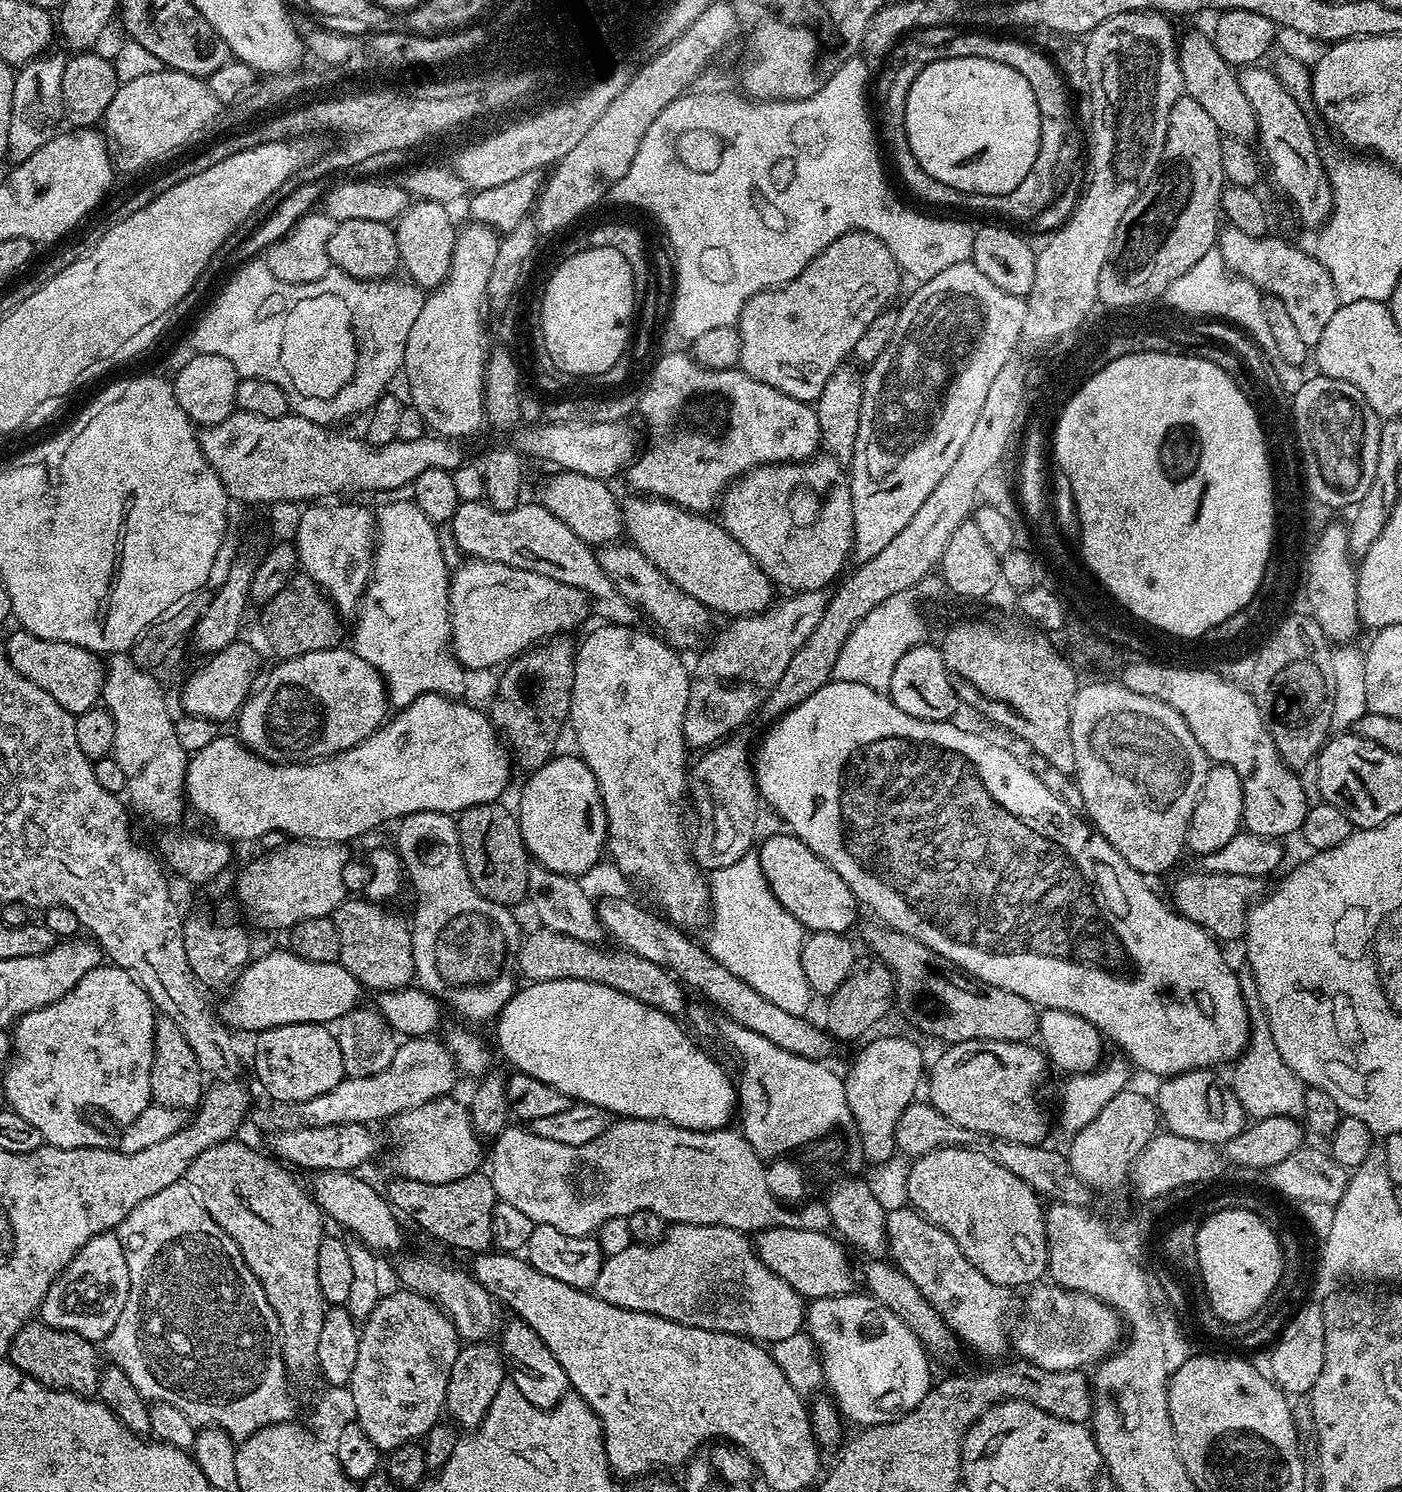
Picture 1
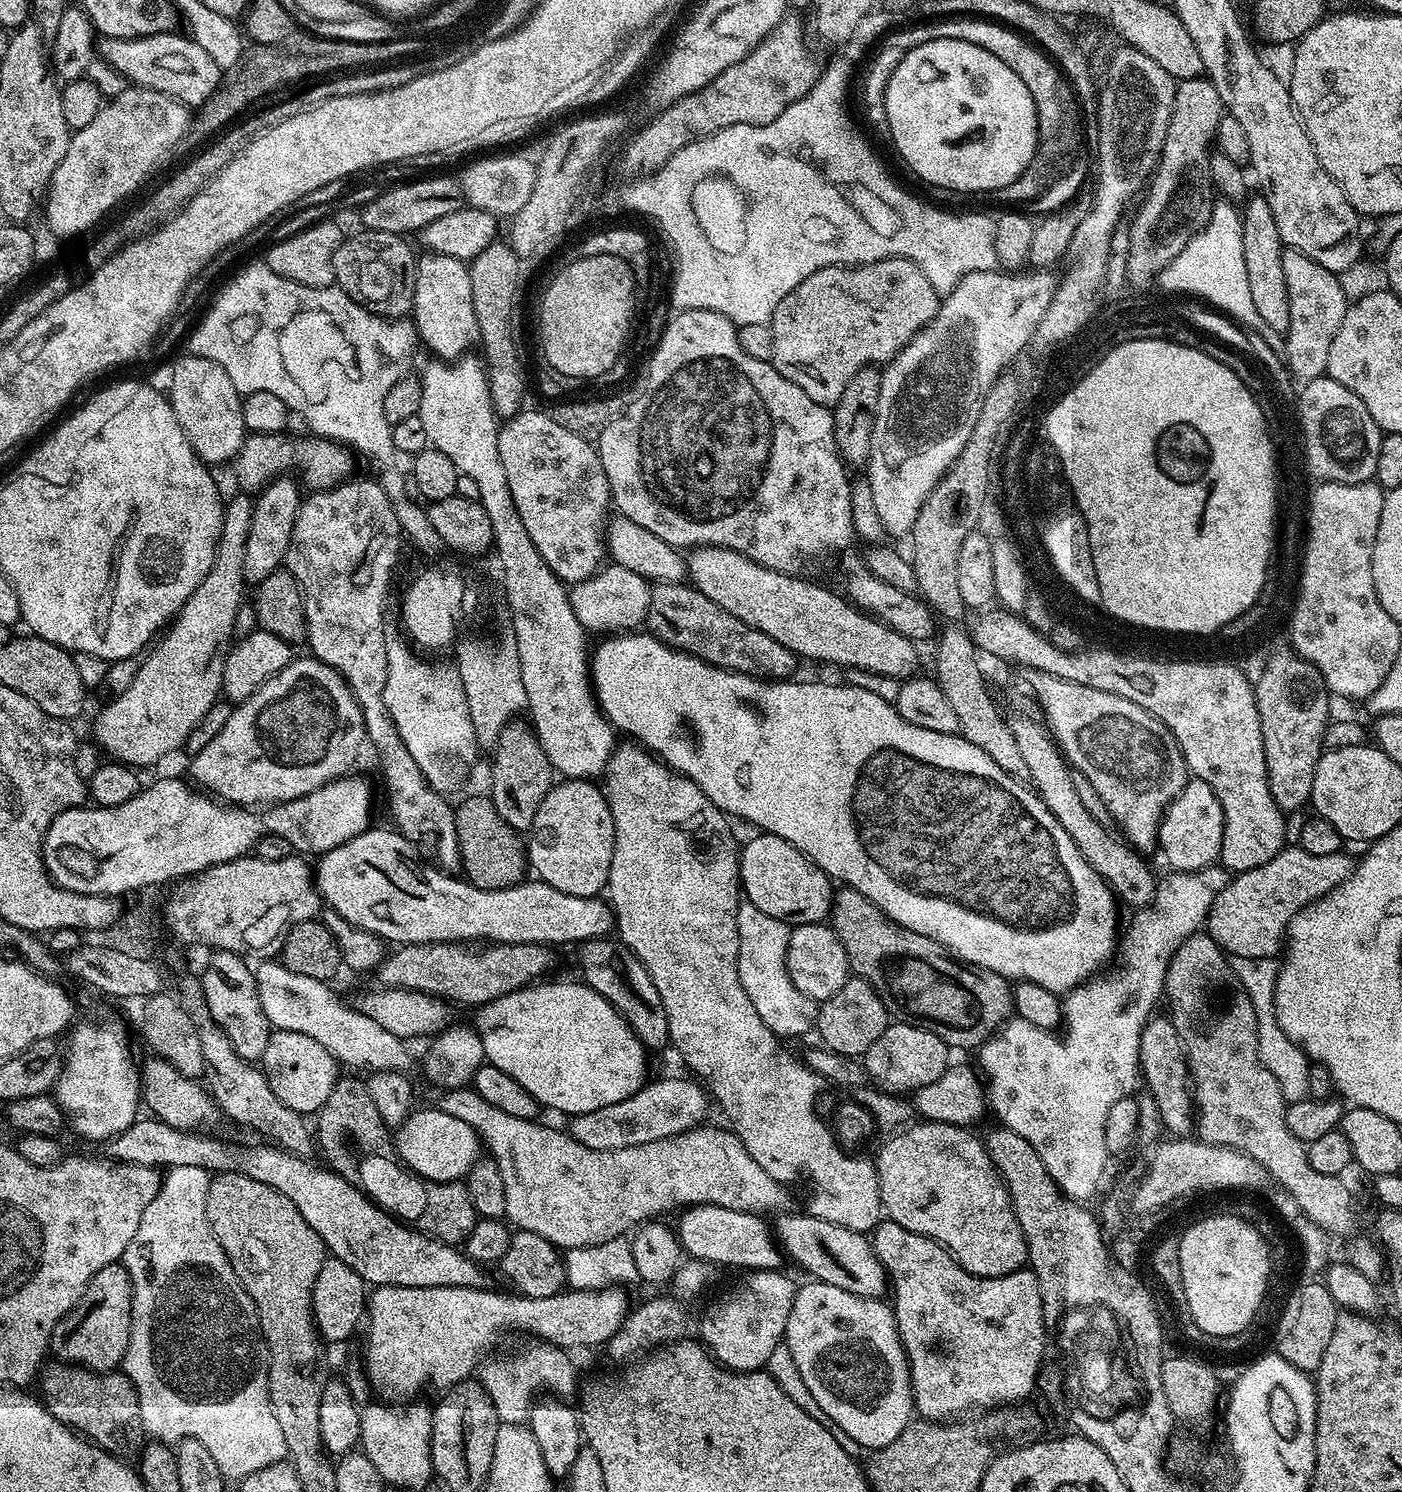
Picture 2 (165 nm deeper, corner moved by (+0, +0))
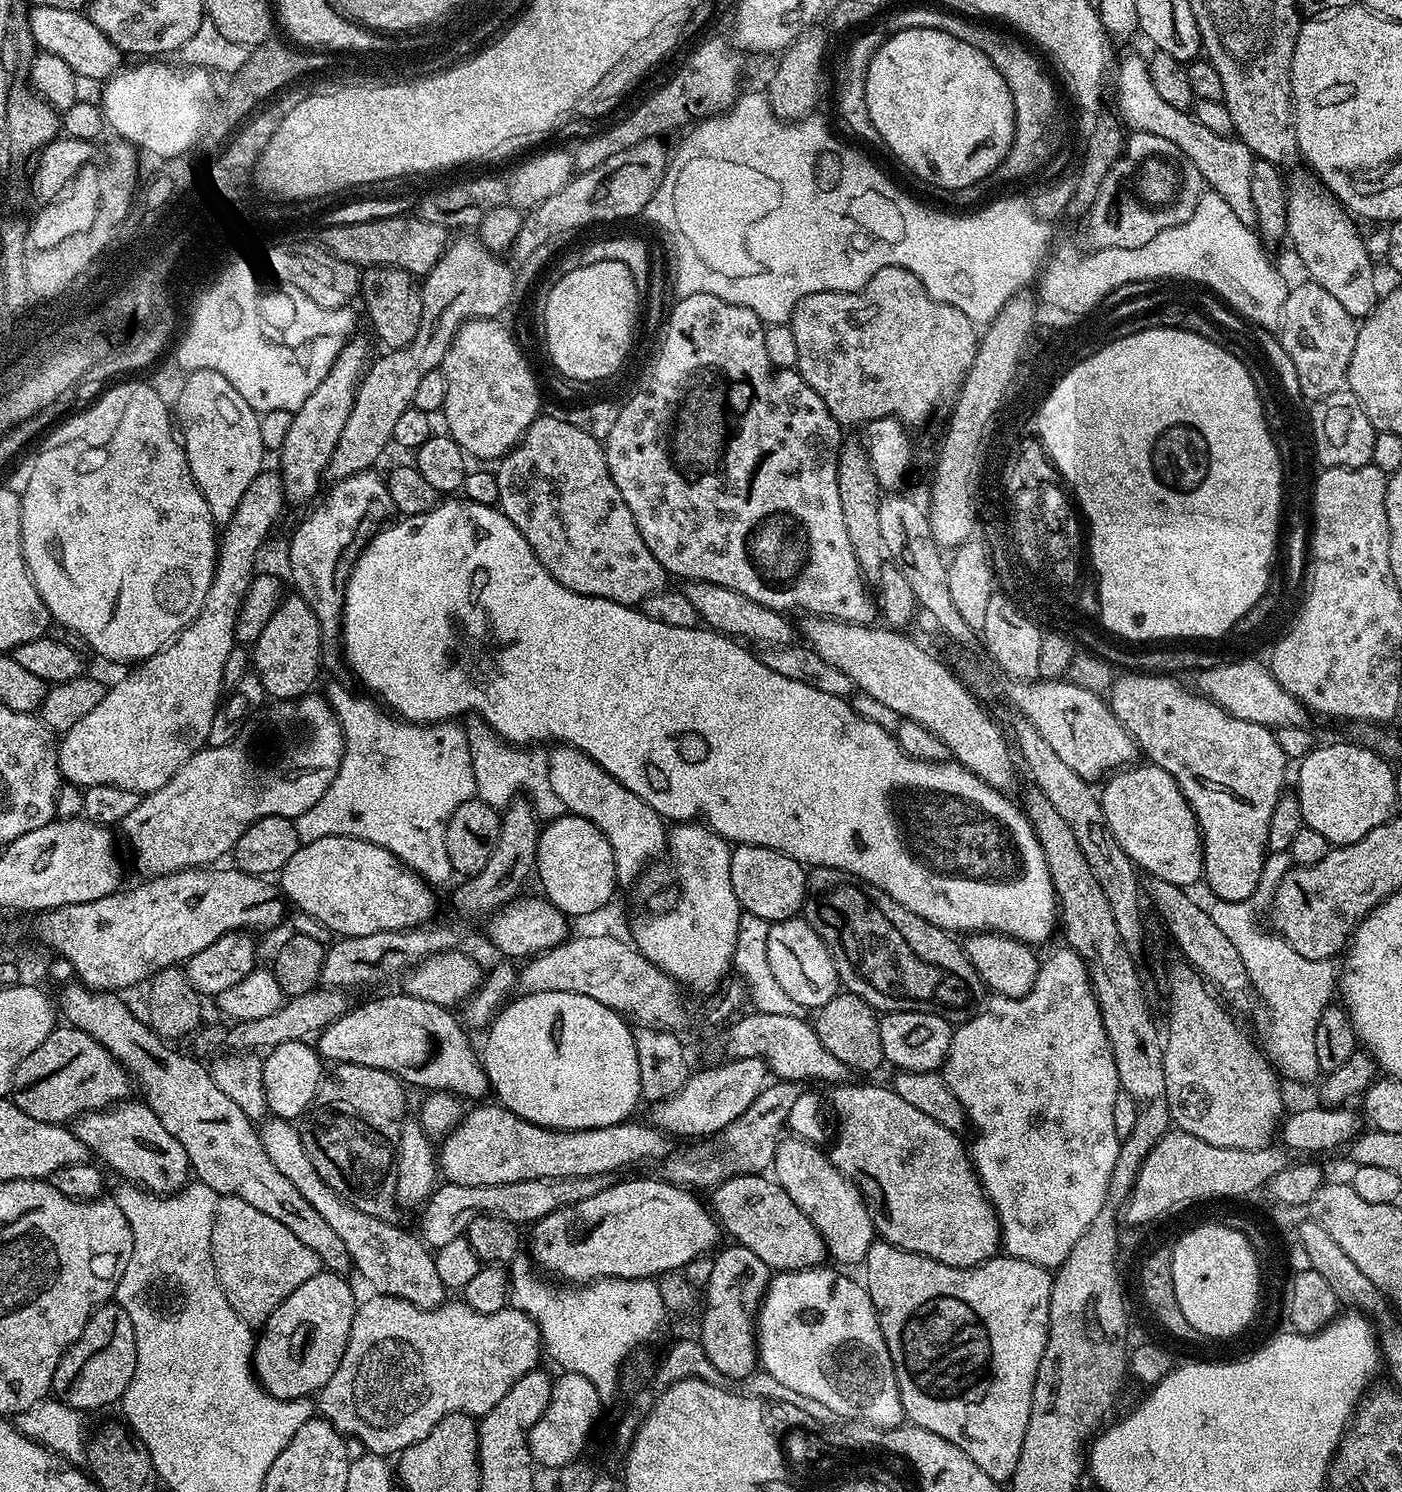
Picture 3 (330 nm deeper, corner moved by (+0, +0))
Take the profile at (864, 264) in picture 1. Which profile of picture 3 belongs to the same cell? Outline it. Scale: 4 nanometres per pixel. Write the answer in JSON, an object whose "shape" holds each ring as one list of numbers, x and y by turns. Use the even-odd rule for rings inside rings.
{"shape":[[886,266,882,270,878,270,878,274,874,274,874,278,870,278,867,286,860,289,859,292,819,292,802,298,798,302,798,306,794,306,790,325,795,345,798,346,795,371,800,373,801,380,805,380,814,389,818,398,822,398,822,402,826,402,826,410,830,410,832,417,841,426,848,426,848,424,864,426,869,420,881,420,887,416,899,420,905,426,926,423,931,418,932,411,943,402,944,396,952,398,959,393,960,384,966,378,976,357,978,343,977,325,973,324,970,318,966,318,966,314,962,314,962,310,958,310,946,302,938,302,934,298,930,298,930,294,926,294,926,286,922,286,922,282,918,282,918,278,914,278,914,274,910,274,910,270,898,266]]}

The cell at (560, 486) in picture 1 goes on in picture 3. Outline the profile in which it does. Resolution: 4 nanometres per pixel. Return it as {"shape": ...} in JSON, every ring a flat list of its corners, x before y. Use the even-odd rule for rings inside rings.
{"shape":[[688,582,683,585,682,591,686,598,690,598,690,603,694,605,694,610,700,615,701,621,713,632,721,632,723,636,731,636,740,642,753,640,759,646,775,646,778,644,791,644,794,637,794,624,791,624,789,617,782,612,776,612,772,608,762,606,754,602,754,598,746,598,746,594,738,594,738,590,726,590,726,586,714,586,713,584,697,584]]}

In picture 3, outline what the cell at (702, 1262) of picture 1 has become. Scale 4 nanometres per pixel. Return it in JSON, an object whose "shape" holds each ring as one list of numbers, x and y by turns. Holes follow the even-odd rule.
{"shape":[[372,1294,369,1297,365,1304,363,1301,356,1309,354,1322,350,1326,348,1345,338,1362,338,1370,334,1370,334,1378,330,1378,327,1386,321,1388,318,1393,318,1399,320,1399,320,1410,318,1408,318,1412,345,1437,351,1438,353,1441,355,1441,354,1439,360,1440,361,1449,373,1452,376,1455,388,1458,391,1457,391,1452,393,1454,403,1452,405,1448,414,1446,419,1440,426,1438,426,1434,430,1434,430,1430,434,1430,434,1426,438,1426,438,1422,444,1416,449,1416,455,1412,467,1412,473,1418,484,1417,496,1403,506,1397,507,1391,523,1375,540,1364,540,1356,542,1360,542,1345,538,1326,528,1315,517,1308,505,1306,502,1310,498,1310,498,1314,478,1314,478,1310,474,1310,469,1304,463,1302,457,1302,457,1304,445,1302,439,1308,419,1308,410,1302,399,1300,393,1296]]}

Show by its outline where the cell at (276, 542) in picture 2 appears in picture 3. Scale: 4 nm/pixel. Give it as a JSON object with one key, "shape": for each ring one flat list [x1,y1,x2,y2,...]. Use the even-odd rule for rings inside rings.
{"shape":[[359,338,349,340,338,354,330,374,326,374,326,378,318,382,314,394,310,394,310,398,306,398,306,402,302,402,302,406,292,413,286,442,282,442,278,449,278,471,284,483,284,499,289,505,304,504,307,500,317,499,316,491,320,488,320,479,325,479,330,458,342,438,342,426,346,426,346,418,350,418,356,387,360,384,360,377,368,371,369,363,367,342]]}

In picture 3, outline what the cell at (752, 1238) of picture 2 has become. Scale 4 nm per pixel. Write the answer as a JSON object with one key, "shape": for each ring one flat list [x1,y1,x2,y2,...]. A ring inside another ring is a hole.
{"shape":[[659,1178,623,1180,602,1190,602,1194,594,1194,594,1198,586,1198,577,1204,566,1204,531,1225,532,1256,546,1271,576,1286,591,1284,601,1276,646,1280,683,1269,695,1256,711,1253,717,1247,716,1239,722,1236,722,1229,709,1205,705,1201,703,1204,695,1196,695,1191]]}

